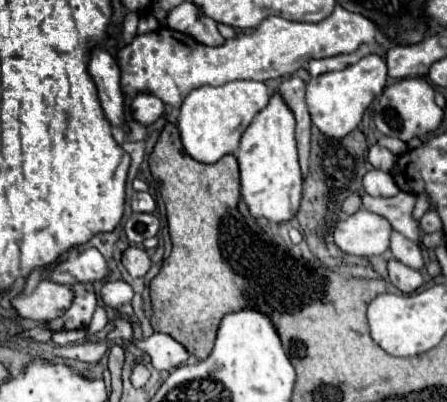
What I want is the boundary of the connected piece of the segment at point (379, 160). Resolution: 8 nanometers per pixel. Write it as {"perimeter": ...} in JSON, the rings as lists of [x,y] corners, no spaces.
{"perimeter":[[[374,144],[374,146],[370,146],[370,150],[368,150],[368,162],[370,162],[374,168],[378,168],[378,170],[390,172],[392,166],[394,166],[394,162],[396,162],[396,156],[394,156],[390,150]]]}

